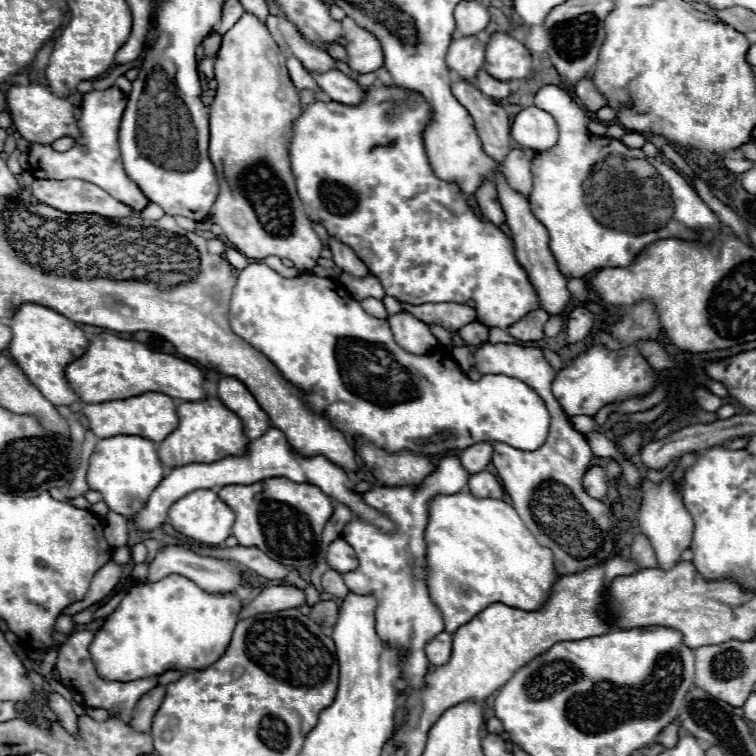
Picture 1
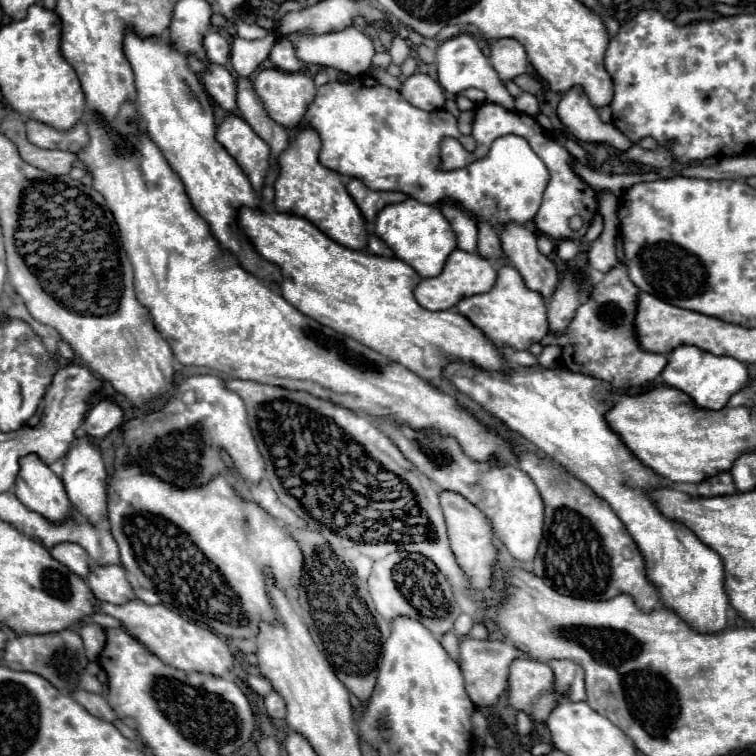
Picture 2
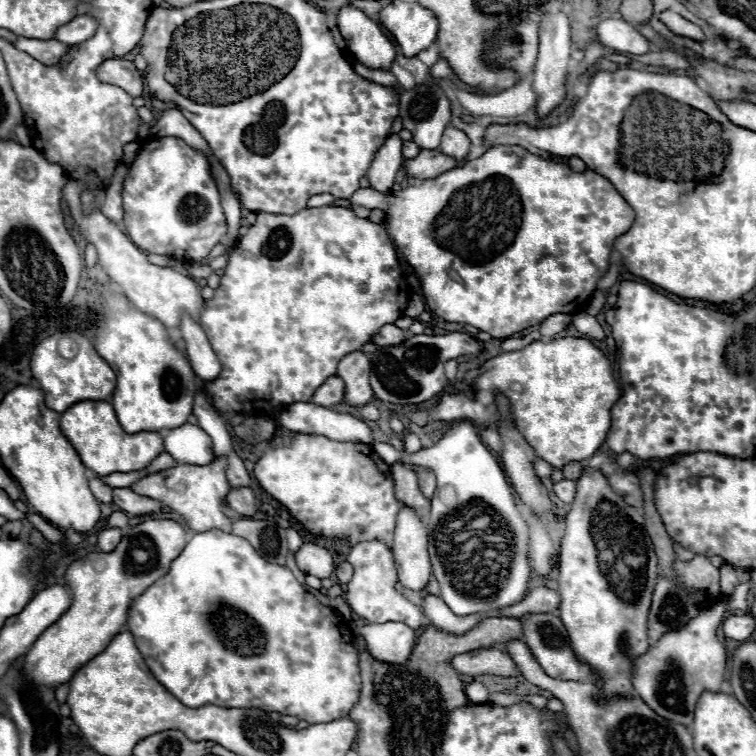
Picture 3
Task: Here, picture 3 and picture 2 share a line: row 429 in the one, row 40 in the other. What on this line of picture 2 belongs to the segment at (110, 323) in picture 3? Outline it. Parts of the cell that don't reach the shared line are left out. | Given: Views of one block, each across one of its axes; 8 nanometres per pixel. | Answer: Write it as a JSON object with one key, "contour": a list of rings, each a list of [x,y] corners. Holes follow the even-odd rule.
{"contour":[[[128,28],[124,36],[124,54],[134,72],[138,114],[142,116],[154,144],[184,182],[186,194],[192,200],[196,212],[208,222],[210,232],[222,244],[222,248],[236,254],[248,272],[266,282],[280,282],[280,270],[274,264],[264,262],[248,242],[240,242],[240,234],[234,222],[236,210],[240,206],[258,208],[260,200],[236,160],[214,138],[216,124],[212,100],[196,72],[190,70],[188,58],[174,46],[170,38],[142,38],[132,28]]]}

